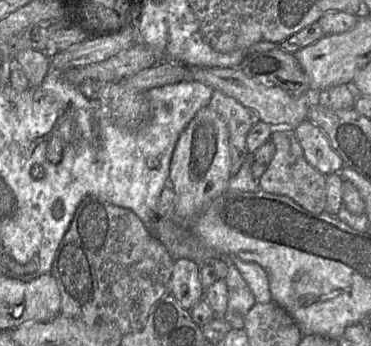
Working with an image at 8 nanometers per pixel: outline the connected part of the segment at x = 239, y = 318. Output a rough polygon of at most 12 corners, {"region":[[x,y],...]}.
{"region":[[231,257],[225,277],[228,305],[222,318],[244,329],[256,299]]}

